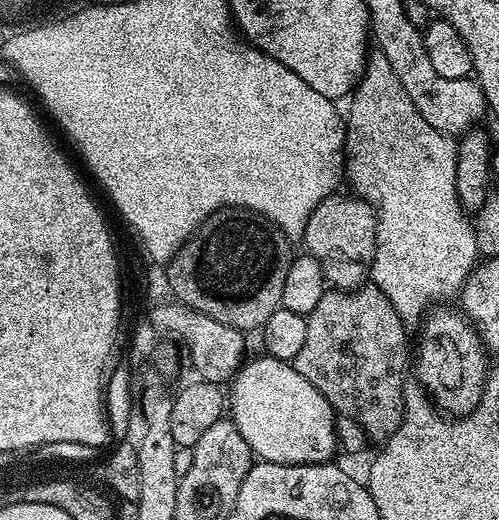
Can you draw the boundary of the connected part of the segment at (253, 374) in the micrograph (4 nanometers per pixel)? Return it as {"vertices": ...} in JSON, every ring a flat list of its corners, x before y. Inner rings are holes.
{"vertices":[[259,354,256,360,248,359,243,367,235,373,234,380,229,384,229,416,234,420,237,430,241,434,241,438,245,438,245,442,249,442,252,453,260,461,269,464,326,464,332,459,331,451,336,451,337,441,335,439,335,417,337,413,331,407,331,403,325,398,325,394,321,394,321,390,317,390,317,386,313,386,313,382,309,382,309,378,301,378,301,374,297,374,294,363,278,360,266,354]]}

